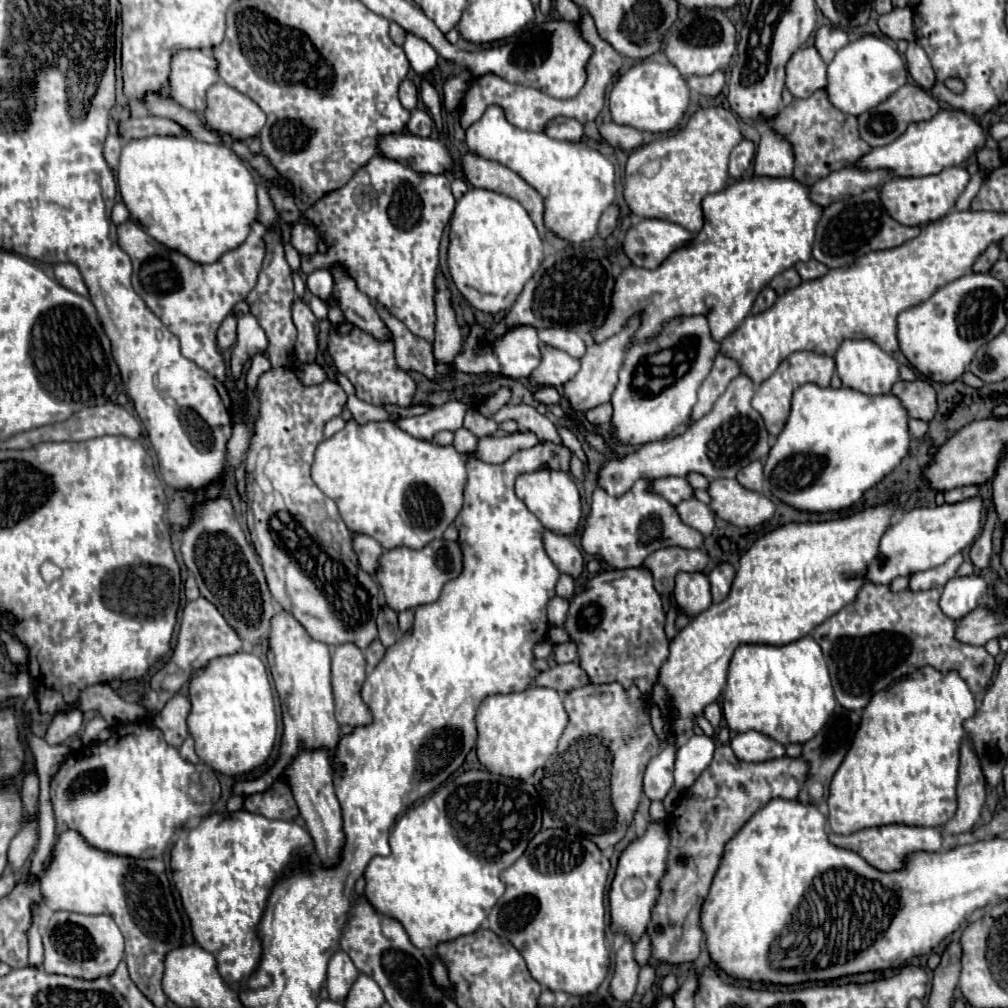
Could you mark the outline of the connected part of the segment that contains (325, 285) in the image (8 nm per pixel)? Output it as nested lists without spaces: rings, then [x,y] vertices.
[[[317,270],[317,272],[311,272],[309,278],[307,278],[307,288],[311,290],[313,296],[321,298],[323,302],[327,302],[333,292],[333,278],[329,276],[327,270]]]

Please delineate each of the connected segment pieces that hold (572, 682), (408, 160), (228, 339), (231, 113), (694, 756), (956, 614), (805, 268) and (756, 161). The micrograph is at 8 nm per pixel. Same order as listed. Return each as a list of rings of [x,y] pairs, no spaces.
[[[577,662],[569,664],[555,664],[549,670],[541,670],[533,680],[531,686],[547,686],[557,692],[569,692],[573,688],[585,686],[589,680]]]
[[[385,134],[379,136],[379,154],[383,158],[401,162],[417,172],[441,174],[451,166],[445,144],[437,138],[421,138],[413,134]]]
[[[229,314],[217,330],[217,344],[221,350],[227,350],[229,346],[235,344],[235,330],[237,330],[237,316]]]
[[[217,82],[207,90],[205,120],[219,134],[227,134],[233,140],[249,140],[263,128],[265,114],[249,96],[225,82]]]
[[[693,734],[687,740],[687,744],[683,744],[677,750],[675,772],[673,772],[675,786],[681,790],[691,786],[697,780],[697,776],[701,776],[701,772],[711,764],[713,750],[715,750],[713,738]]]
[[[977,576],[953,578],[943,586],[939,606],[949,618],[959,620],[961,616],[977,608],[977,600],[985,594],[985,590],[987,590],[987,584],[983,578],[977,578]]]
[[[813,258],[809,262],[797,262],[795,270],[799,272],[799,276],[803,280],[815,280],[815,278],[821,278],[829,272],[829,268],[825,268],[823,264],[817,264],[817,260],[813,260]]]
[[[761,128],[761,142],[753,158],[753,174],[773,178],[787,178],[793,174],[791,144],[775,132],[769,132],[769,128]]]

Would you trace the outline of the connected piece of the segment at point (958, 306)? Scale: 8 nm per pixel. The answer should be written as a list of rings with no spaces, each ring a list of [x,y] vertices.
[[[969,272],[969,274],[965,274],[957,280],[941,286],[929,300],[921,302],[917,306],[911,306],[911,308],[907,308],[899,314],[899,318],[897,318],[899,350],[909,360],[909,364],[919,374],[923,374],[925,378],[929,378],[933,382],[953,382],[953,380],[957,380],[967,370],[967,366],[973,360],[977,348],[981,344],[987,344],[989,340],[993,340],[1005,328],[1005,324],[1007,324],[1005,306],[1003,306],[1005,296],[1007,296],[1007,286],[991,274]]]

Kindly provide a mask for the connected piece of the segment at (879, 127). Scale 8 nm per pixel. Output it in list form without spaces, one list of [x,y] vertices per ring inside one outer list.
[[[905,84],[897,92],[893,92],[885,102],[881,102],[879,106],[875,106],[873,110],[863,112],[857,118],[857,122],[859,122],[859,136],[861,136],[861,140],[865,140],[873,148],[875,146],[885,146],[885,144],[891,144],[895,138],[899,138],[907,130],[907,126],[911,122],[929,120],[937,112],[939,112],[939,104],[929,96],[929,92],[925,92],[919,86]]]

